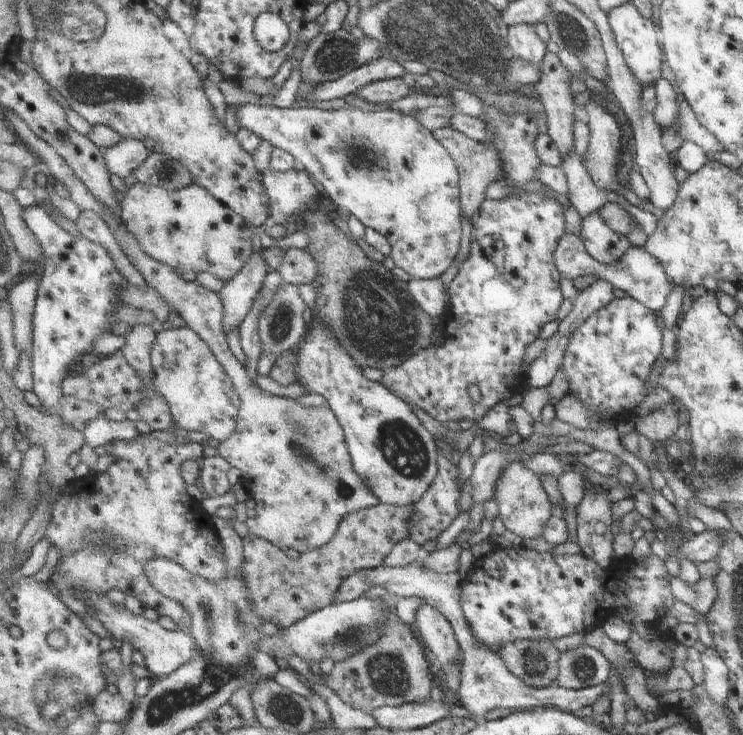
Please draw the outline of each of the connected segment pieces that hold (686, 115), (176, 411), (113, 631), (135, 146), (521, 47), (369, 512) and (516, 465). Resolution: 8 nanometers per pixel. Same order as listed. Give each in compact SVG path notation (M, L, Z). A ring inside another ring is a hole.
M679 94L675 95L675 104L679 111L679 122L676 122L674 131L675 138L679 138L679 144L693 144L697 148L701 148L703 153L710 151L723 151L723 148L715 142L715 138L701 128L697 122L693 111L689 108L685 99Z
M192 328L162 330L156 335L151 353L153 384L169 404L175 424L187 432L202 432L220 443L229 440L237 430L242 402L219 358Z
M89 592L89 596L91 596L91 604L93 604L95 610L97 610L95 617L101 622L113 638L116 638L120 642L128 641L133 649L141 652L145 665L149 669L153 679L165 678L165 676L173 674L177 668L181 668L181 666L187 664L189 660L195 660L199 655L199 648L197 648L197 644L195 644L195 638L193 638L188 632L185 632L184 630L167 630L166 628L163 628L161 624L158 624L157 621L147 620L141 614L136 615L131 613L131 611L127 610L124 604L113 604L107 596L93 596L91 592Z
M124 138L116 145L104 149L105 164L111 174L129 178L152 153L141 140Z
M513 24L507 29L506 34L506 41L514 58L521 58L531 66L539 68L544 65L547 46L535 33L533 24Z
M381 503L375 508L352 512L341 522L335 538L321 548L300 554L298 560L289 558L276 543L249 534L243 537L243 578L255 600L257 616L279 628L292 627L312 612L331 605L343 580L359 570L377 568L393 552L396 545L409 539L411 522L419 516L413 505L395 506Z
M509 462L499 478L495 500L498 504L498 516L507 530L521 538L543 538L543 530L554 513L549 503L549 496L543 488L541 478L533 470L529 470L522 462Z

